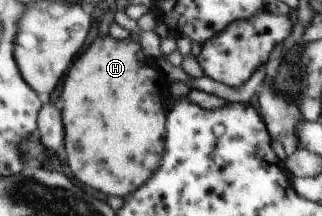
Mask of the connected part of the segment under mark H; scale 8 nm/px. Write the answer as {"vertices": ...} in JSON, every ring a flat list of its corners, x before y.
{"vertices":[[111,35,98,36,90,43,90,47,76,61,73,61,70,71,64,78,62,87,62,121,64,125,64,143,65,143,65,159,68,161,68,167,74,173,75,179,80,183,102,191,104,195,114,195,114,197,126,197,132,195,139,187,142,187,158,169,160,159,164,153,164,131,166,131,166,109,164,109,164,101,168,97,167,87,164,87,164,79,160,75,160,71,156,67,152,67,152,63,148,63,146,55,142,53,139,43,134,43,131,38,118,40]]}

